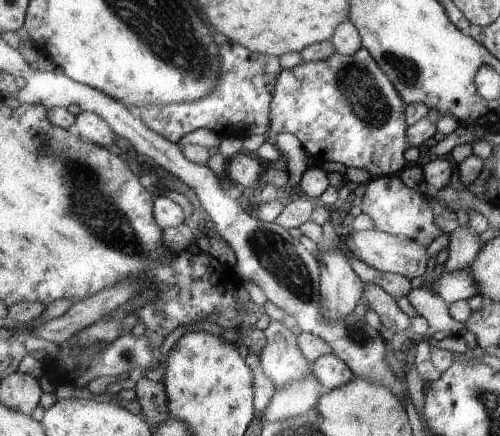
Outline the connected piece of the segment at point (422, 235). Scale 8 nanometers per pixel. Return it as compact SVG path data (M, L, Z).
M399 175L370 178L360 205L380 231L413 239L425 248L431 246L445 232L441 226L437 226L435 212L427 196L419 189L409 188Z

